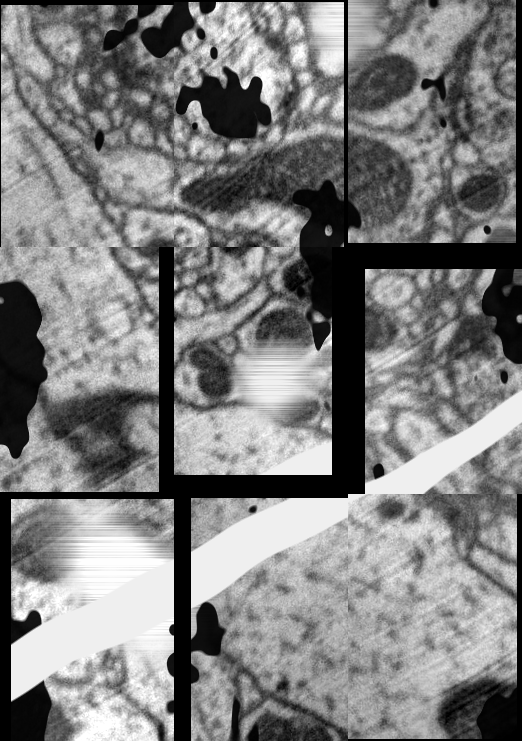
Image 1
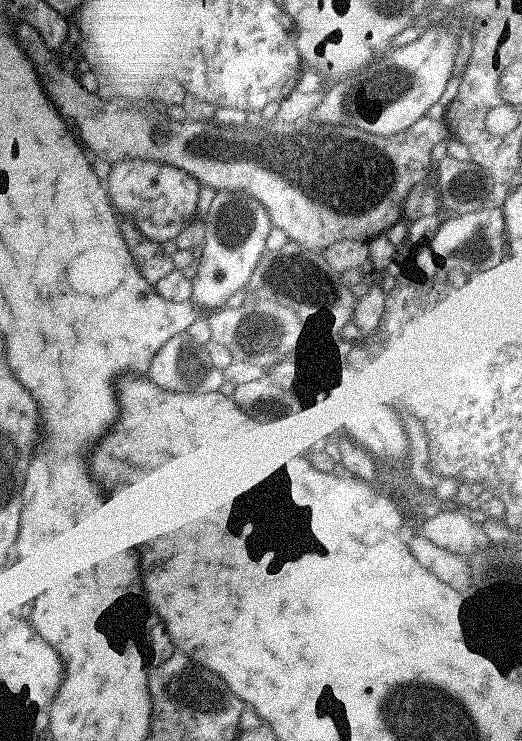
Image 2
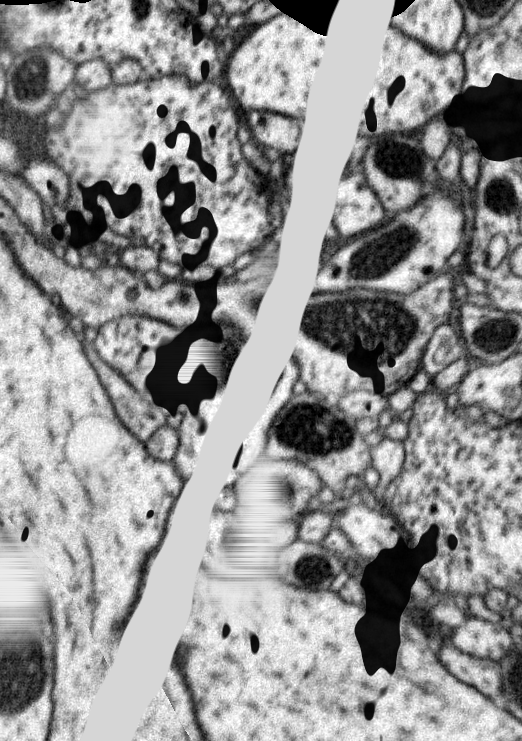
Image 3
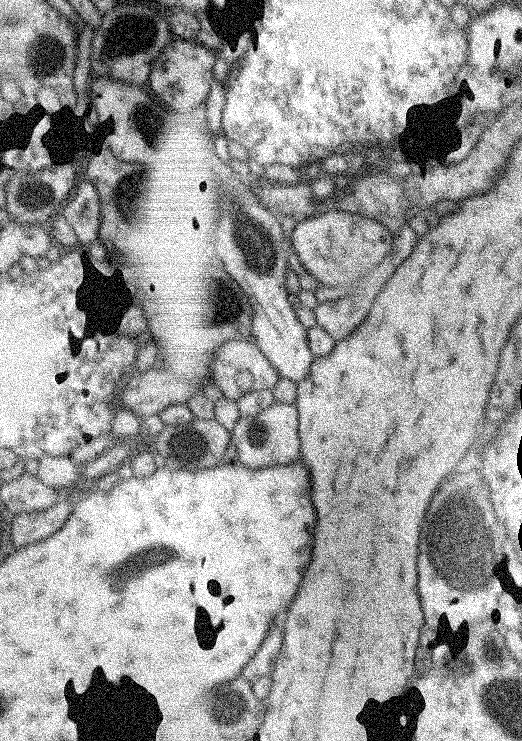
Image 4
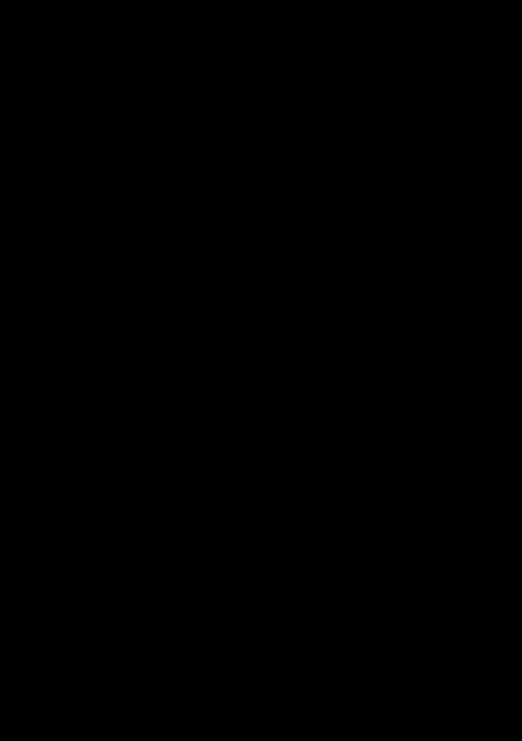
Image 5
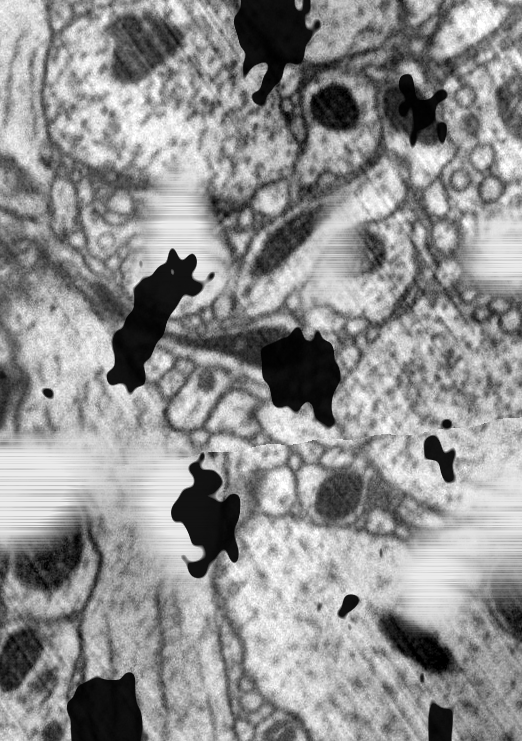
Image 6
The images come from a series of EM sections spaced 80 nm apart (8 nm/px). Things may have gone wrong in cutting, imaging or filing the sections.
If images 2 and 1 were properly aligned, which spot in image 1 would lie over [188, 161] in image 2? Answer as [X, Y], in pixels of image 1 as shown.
[204, 203]

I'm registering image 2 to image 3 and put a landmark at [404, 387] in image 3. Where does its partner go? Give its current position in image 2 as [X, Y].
[384, 236]

